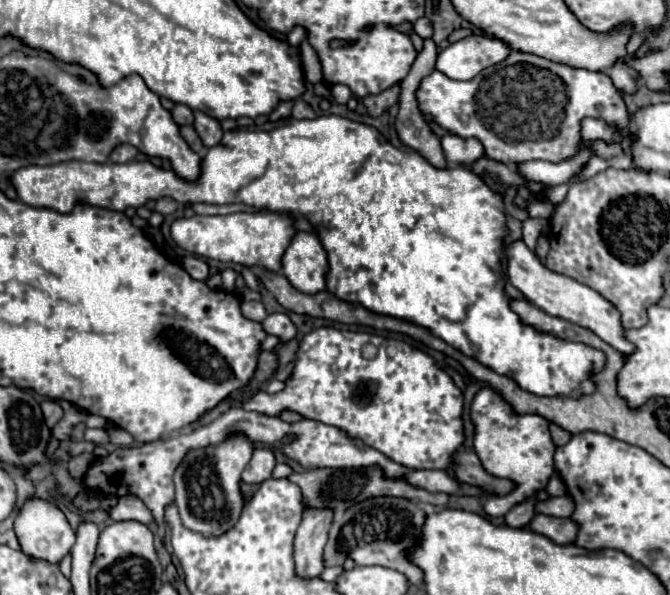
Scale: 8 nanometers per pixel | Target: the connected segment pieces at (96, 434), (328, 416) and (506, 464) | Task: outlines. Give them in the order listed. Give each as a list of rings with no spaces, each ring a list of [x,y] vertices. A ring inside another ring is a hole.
[[[85,429],[85,441],[91,441],[95,445],[105,445],[109,443],[109,437],[105,429]]]
[[[321,327],[303,337],[297,353],[293,377],[285,389],[275,395],[259,391],[251,401],[243,405],[245,411],[277,417],[283,411],[295,411],[303,419],[313,419],[325,425],[339,427],[351,439],[359,439],[365,445],[385,453],[389,459],[413,467],[413,469],[449,469],[455,467],[455,453],[465,443],[463,427],[463,391],[453,379],[437,365],[437,361],[425,351],[399,341],[387,339],[375,333],[363,331],[341,331],[333,327]],[[365,345],[375,345],[379,357],[365,357]]]
[[[483,387],[471,404],[471,417],[475,423],[475,453],[491,475],[515,483],[515,489],[511,493],[485,499],[483,507],[491,517],[503,517],[513,505],[525,501],[535,491],[545,489],[549,477],[555,471],[555,445],[551,441],[549,429],[533,429],[533,415],[517,415],[511,405],[498,394],[493,387]]]

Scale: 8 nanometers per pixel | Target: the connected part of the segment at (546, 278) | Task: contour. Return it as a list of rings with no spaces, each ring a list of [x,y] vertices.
[[[511,241],[503,247],[503,253],[507,257],[507,279],[509,283],[519,289],[527,301],[535,307],[539,307],[541,311],[545,311],[551,317],[559,317],[565,319],[573,325],[585,327],[589,331],[593,331],[597,337],[601,337],[605,343],[609,343],[613,349],[621,351],[623,355],[633,353],[633,345],[623,339],[621,331],[621,321],[619,321],[619,311],[607,301],[603,299],[597,291],[593,291],[587,285],[577,283],[575,279],[569,279],[565,275],[557,275],[553,271],[549,271],[547,267],[543,267],[539,263],[539,259],[535,257],[535,253],[523,243],[523,241]]]

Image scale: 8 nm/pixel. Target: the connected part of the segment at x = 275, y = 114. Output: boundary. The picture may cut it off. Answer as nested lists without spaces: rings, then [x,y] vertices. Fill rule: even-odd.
[[[281,101],[269,115],[271,121],[279,121],[283,117],[289,117],[291,115],[291,107],[293,107],[293,101]]]

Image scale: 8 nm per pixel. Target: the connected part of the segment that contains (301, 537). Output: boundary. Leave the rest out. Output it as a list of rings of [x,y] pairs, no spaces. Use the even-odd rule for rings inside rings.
[[[303,511],[303,521],[293,543],[295,571],[301,579],[313,579],[323,571],[323,547],[333,511]]]

